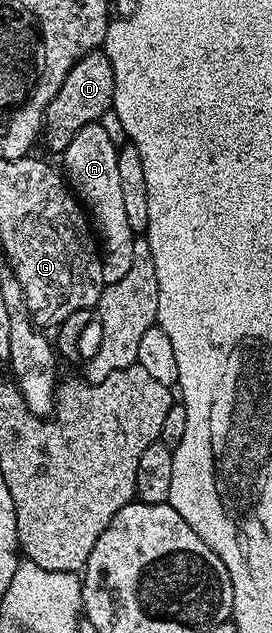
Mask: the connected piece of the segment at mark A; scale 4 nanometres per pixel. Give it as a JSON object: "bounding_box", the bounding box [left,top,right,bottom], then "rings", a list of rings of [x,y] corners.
{"bounding_box":[61,122,137,283],"rings":[[[99,122],[81,128],[81,132],[77,132],[77,136],[73,136],[73,140],[69,140],[67,147],[61,151],[61,170],[65,175],[65,181],[75,197],[89,211],[90,221],[98,234],[97,242],[101,247],[103,259],[101,276],[104,283],[116,282],[121,280],[121,276],[128,274],[133,264],[133,244],[137,237],[137,231],[129,228],[129,220],[125,213],[117,173],[118,155],[117,142],[111,139],[110,132]]]}

